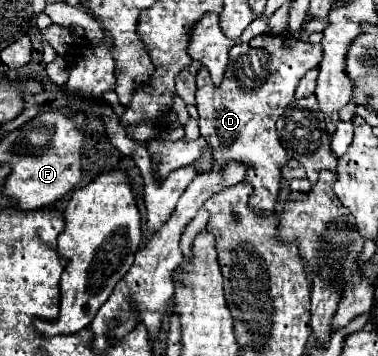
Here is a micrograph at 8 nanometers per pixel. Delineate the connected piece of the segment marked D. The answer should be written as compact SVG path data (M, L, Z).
M257 35L247 43L237 43L231 47L229 51L229 65L227 65L227 73L225 79L219 87L213 85L209 73L205 69L199 71L197 75L197 111L199 111L199 129L203 139L207 141L207 145L211 147L211 161L213 167L221 169L231 161L243 163L247 167L247 175L245 175L245 183L249 183L253 187L251 195L249 195L249 207L255 213L261 215L275 215L275 205L281 193L281 169L287 167L289 157L283 149L283 145L279 143L277 131L275 131L275 123L281 117L283 109L293 101L295 89L299 79L311 71L317 69L319 63L323 59L323 49L321 45L313 45L313 43L303 43L301 39L293 39L291 35Z

